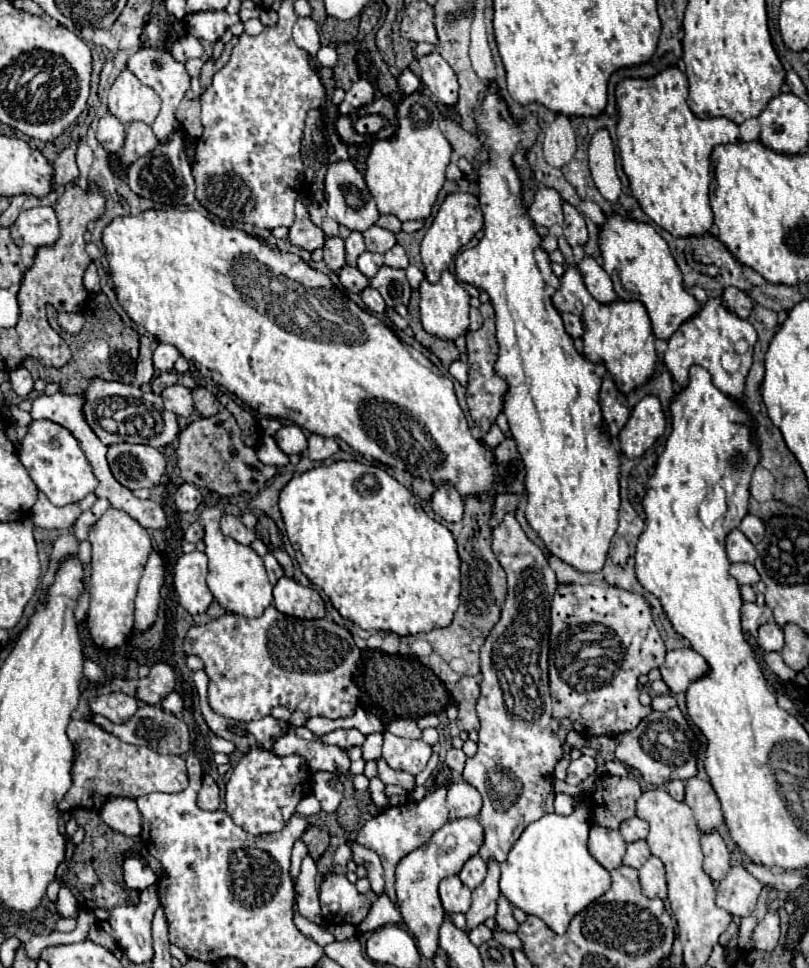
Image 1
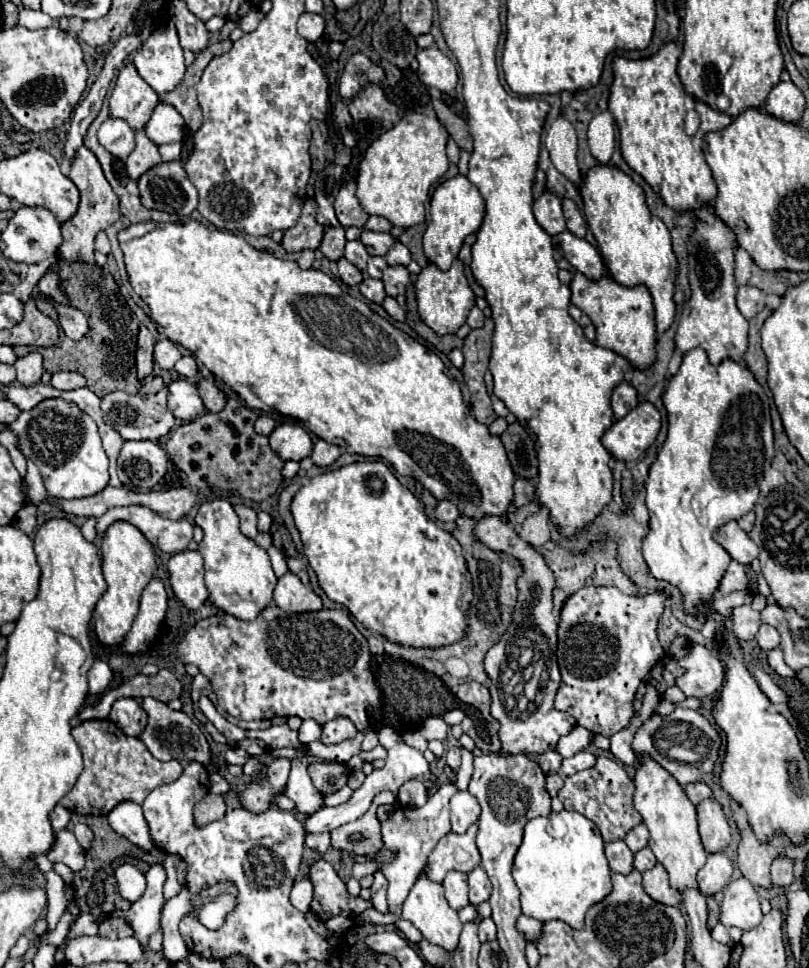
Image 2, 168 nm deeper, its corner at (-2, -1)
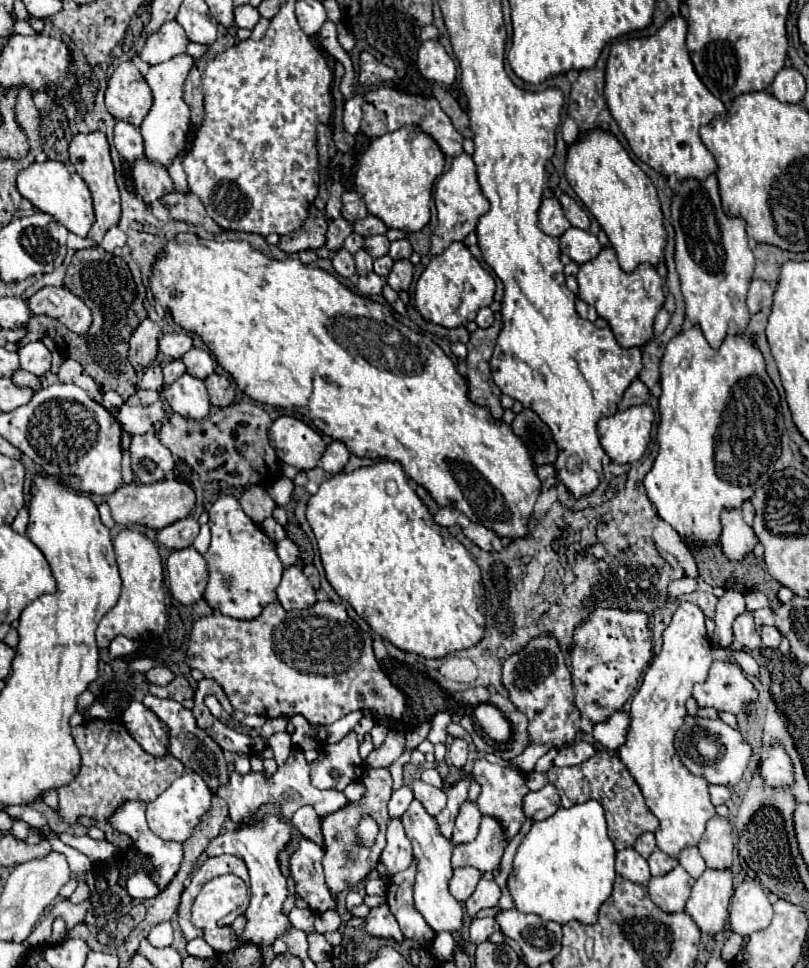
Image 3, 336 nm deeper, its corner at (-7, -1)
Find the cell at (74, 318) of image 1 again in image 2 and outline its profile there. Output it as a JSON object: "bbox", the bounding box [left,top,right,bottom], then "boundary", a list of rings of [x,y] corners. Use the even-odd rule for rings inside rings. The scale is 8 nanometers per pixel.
{"bbox":[52,300,88,340],"boundary":[[[52,300],[52,304],[56,306],[58,322],[60,322],[62,330],[66,332],[66,336],[70,340],[80,340],[88,332],[86,316],[78,308],[74,308],[74,306],[64,306],[64,304],[58,304],[54,300]]]}

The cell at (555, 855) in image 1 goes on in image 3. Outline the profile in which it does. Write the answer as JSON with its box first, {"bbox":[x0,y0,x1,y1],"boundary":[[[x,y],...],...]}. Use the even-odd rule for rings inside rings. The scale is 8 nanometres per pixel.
{"bbox":[507,800,615,924],"boundary":[[[587,800],[585,804],[575,804],[571,808],[559,808],[551,818],[531,826],[517,848],[507,886],[515,900],[515,908],[523,914],[537,914],[543,920],[559,924],[567,924],[571,920],[595,924],[601,904],[611,896],[615,876],[615,846],[607,834],[603,808],[597,800]]]}

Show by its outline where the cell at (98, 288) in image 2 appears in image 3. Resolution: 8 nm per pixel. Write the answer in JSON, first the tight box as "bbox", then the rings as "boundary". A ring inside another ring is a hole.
{"bbox":[19,246,141,400],"boundary":[[[101,246],[95,248],[85,248],[73,254],[71,264],[65,274],[65,286],[77,294],[79,298],[85,300],[89,310],[93,312],[93,324],[85,336],[79,336],[65,328],[63,324],[57,324],[55,320],[41,320],[41,316],[33,316],[27,324],[27,334],[19,342],[19,346],[25,346],[31,340],[39,340],[43,334],[49,334],[61,356],[77,360],[85,372],[101,386],[103,392],[107,390],[117,390],[123,400],[127,400],[131,394],[135,394],[137,386],[137,376],[127,360],[127,340],[133,334],[135,326],[141,322],[137,316],[137,288],[133,282],[133,276],[129,272],[129,266],[125,264],[123,258],[113,256],[105,252]],[[105,276],[105,278],[97,278]]]}

